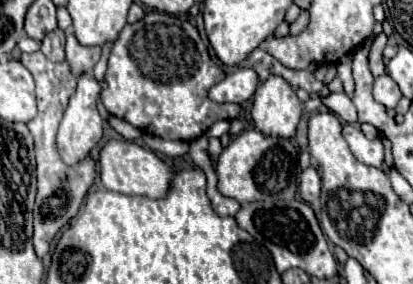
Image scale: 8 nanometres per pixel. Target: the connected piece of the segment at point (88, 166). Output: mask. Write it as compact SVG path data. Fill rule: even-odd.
M33 52L33 54L21 54L21 64L33 74L35 78L35 92L37 92L37 108L39 114L27 124L33 138L35 138L35 154L37 154L37 200L35 200L35 234L33 234L33 246L39 258L43 258L49 252L49 246L55 238L55 234L79 212L79 206L95 182L95 160L87 156L83 162L77 162L75 166L67 166L57 152L55 134L57 126L63 118L63 112L67 108L69 96L75 92L77 76L71 74L71 66L67 62L51 62L45 54Z

